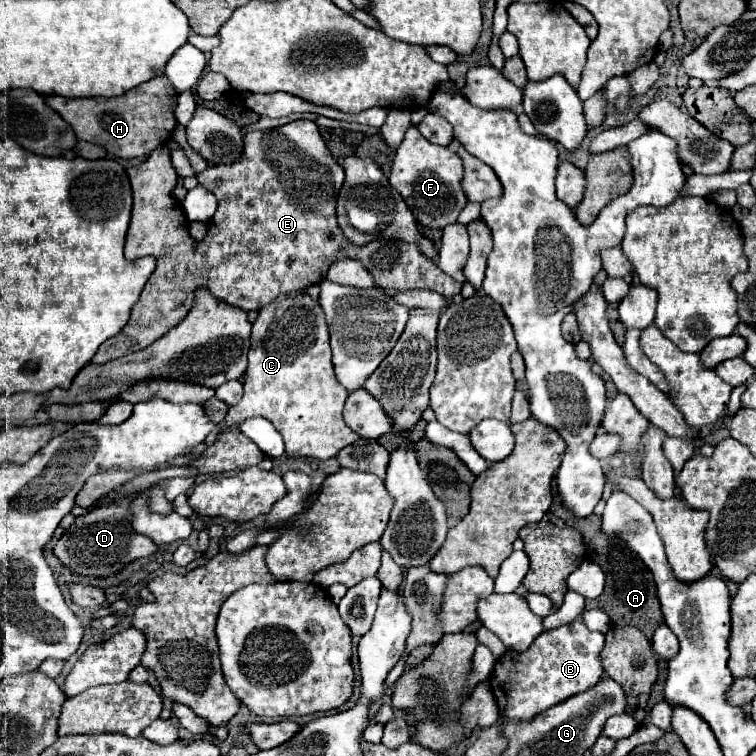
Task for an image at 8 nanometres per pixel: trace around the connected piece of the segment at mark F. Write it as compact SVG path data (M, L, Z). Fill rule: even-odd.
M411 127L405 133L403 143L395 151L395 159L391 165L389 183L401 193L409 209L413 211L419 225L443 229L457 221L461 209L467 203L467 197L459 185L463 177L463 163L449 147L435 145L427 141L417 127Z

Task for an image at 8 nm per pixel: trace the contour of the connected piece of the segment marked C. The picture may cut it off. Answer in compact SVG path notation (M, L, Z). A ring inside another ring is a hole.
M303 291L281 295L275 303L271 303L259 311L259 317L253 323L253 331L251 331L249 367L245 371L243 387L245 387L243 399L235 407L229 407L225 419L221 423L223 429L239 429L239 425L249 417L265 417L283 435L287 455L315 457L315 459L323 459L323 461L337 455L343 447L347 447L359 439L359 435L353 433L345 425L343 415L341 415L349 391L337 381L333 365L331 365L329 331L327 331L323 309L317 301L313 303L313 299L307 297L307 293L303 293Z

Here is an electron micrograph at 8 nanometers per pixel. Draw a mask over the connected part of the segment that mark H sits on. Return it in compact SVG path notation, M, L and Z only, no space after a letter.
M159 75L147 83L141 83L139 87L127 91L119 97L89 97L89 99L65 99L59 95L45 97L45 103L57 111L65 121L73 127L77 139L101 145L107 149L107 153L115 157L143 157L149 155L153 149L165 145L173 129L177 125L175 121L175 105L177 105L177 93L171 89L165 75Z

